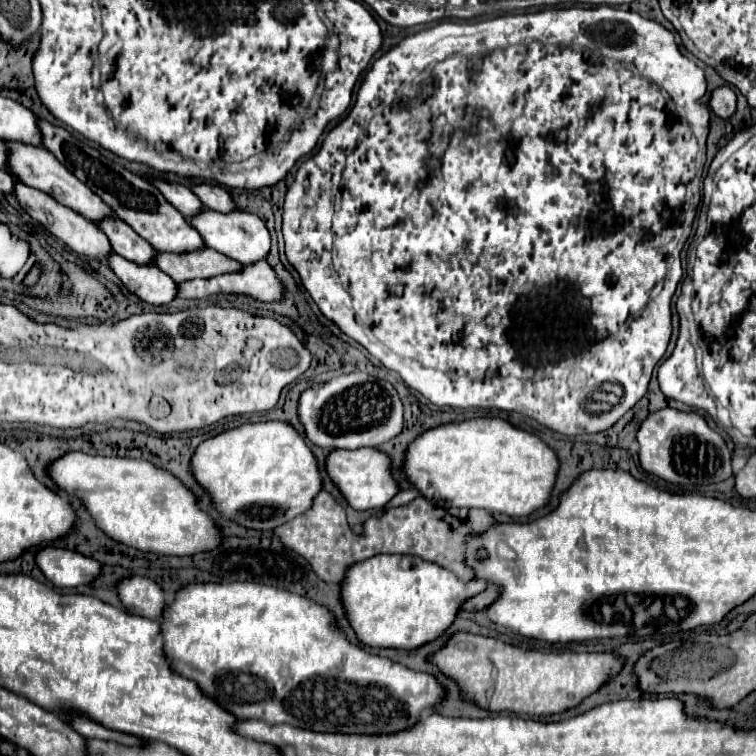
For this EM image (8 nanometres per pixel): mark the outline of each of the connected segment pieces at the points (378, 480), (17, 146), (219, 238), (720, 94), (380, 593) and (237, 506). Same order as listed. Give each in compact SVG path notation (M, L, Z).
M361 447L353 451L335 449L327 457L325 469L353 509L383 509L399 493L399 479L393 475L391 457L377 447Z
M5 141L5 143L9 143L9 151L11 151L9 173L13 177L17 177L19 181L23 181L25 185L37 187L39 191L45 191L47 195L53 195L53 199L57 199L59 203L65 203L67 207L85 215L93 223L101 221L105 215L113 215L113 211L109 211L109 207L105 207L105 203L97 195L93 195L93 191L85 183L81 183L63 163L59 163L55 159L55 155L51 155L45 147L25 145L25 143L17 143L17 141Z
M203 207L203 213L193 215L193 219L189 219L189 225L197 227L197 231L201 231L201 239L205 239L205 247L215 249L245 265L265 259L269 253L269 247L271 247L271 235L269 235L263 219L259 219L255 213L243 211L243 209L235 209L231 213L219 213L209 207Z
M723 85L723 87L717 87L711 95L711 109L721 117L721 119L729 119L733 117L735 109L737 109L737 95L731 87Z
M377 555L367 561L355 563L347 571L347 579L341 587L341 597L351 621L351 627L359 641L369 647L391 647L391 649L417 649L425 643L441 637L455 621L463 603L481 591L487 589L487 583L481 579L469 579L467 583L457 579L453 571L445 571L445 567L437 567L435 563L425 563L425 559L417 559L415 555Z
M283 421L249 423L223 431L217 437L203 441L191 459L191 471L197 477L197 481L211 493L213 505L217 507L219 513L225 513L227 519L233 519L247 529L261 531L275 529L295 519L297 515L309 511L313 499L323 489L323 475L317 457L305 443L305 437L293 425Z

